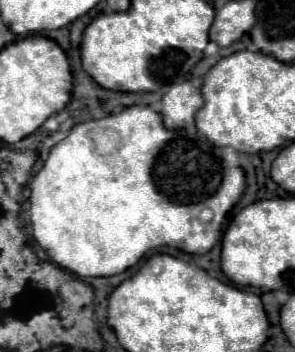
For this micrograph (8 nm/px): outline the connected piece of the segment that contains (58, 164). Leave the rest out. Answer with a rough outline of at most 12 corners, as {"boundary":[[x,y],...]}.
{"boundary":[[149,106],[73,126],[33,236],[79,278],[207,254],[245,190]]}

